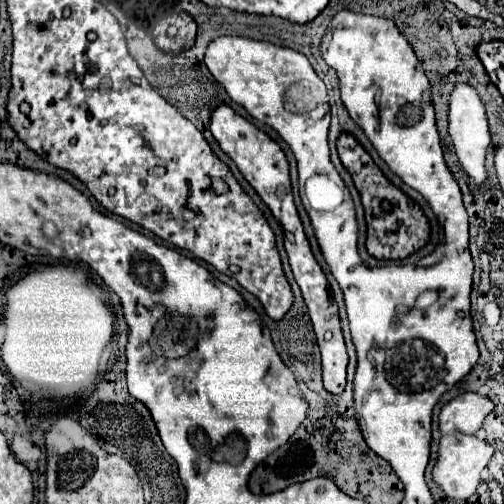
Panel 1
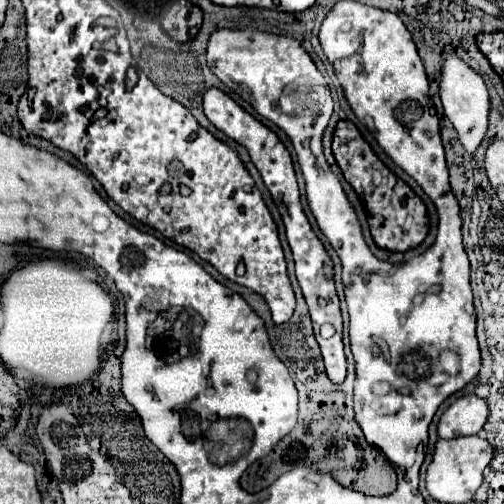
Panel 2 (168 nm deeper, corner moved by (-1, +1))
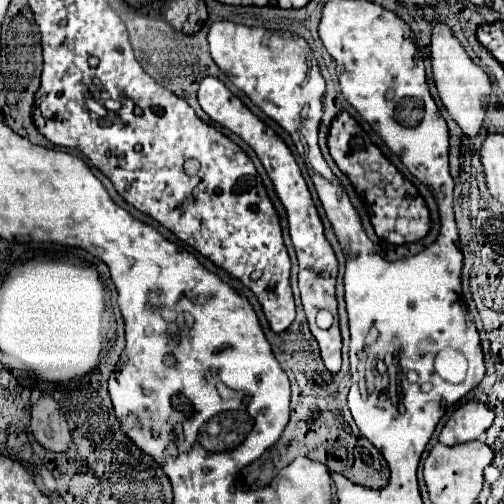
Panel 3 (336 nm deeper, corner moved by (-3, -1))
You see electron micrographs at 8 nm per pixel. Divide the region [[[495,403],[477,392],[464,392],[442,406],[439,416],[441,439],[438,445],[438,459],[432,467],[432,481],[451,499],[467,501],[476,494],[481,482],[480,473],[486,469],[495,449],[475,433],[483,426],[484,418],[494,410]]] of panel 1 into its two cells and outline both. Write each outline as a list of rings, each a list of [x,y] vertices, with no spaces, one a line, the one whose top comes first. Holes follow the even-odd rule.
[[[464,392],[442,406],[439,416],[440,433],[475,435],[484,418],[494,410],[495,403],[477,392]]]
[[[464,433],[442,434],[438,445],[438,459],[432,467],[432,481],[451,499],[467,501],[476,494],[481,482],[480,473],[486,469],[495,449],[475,435]]]

